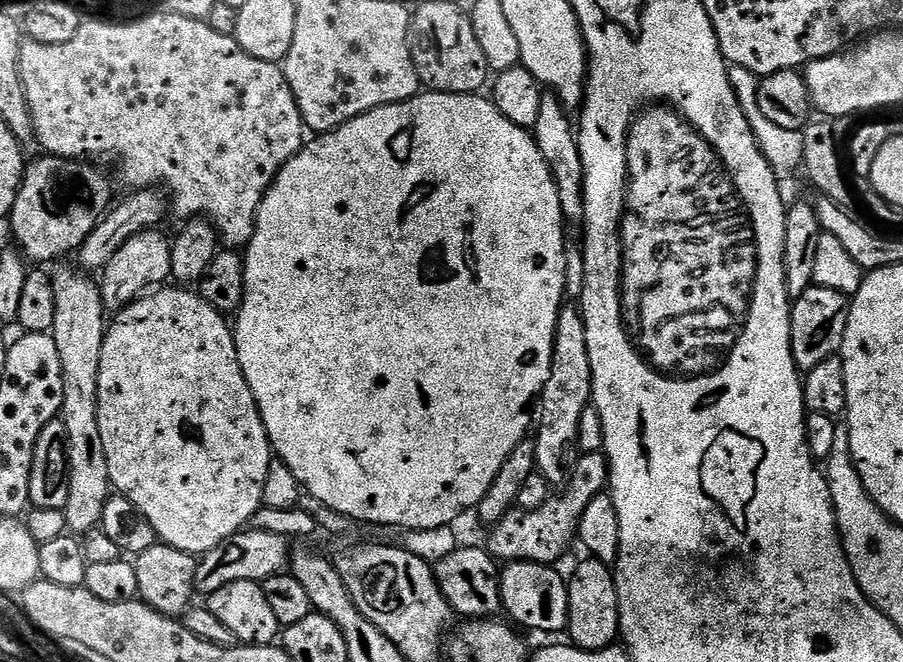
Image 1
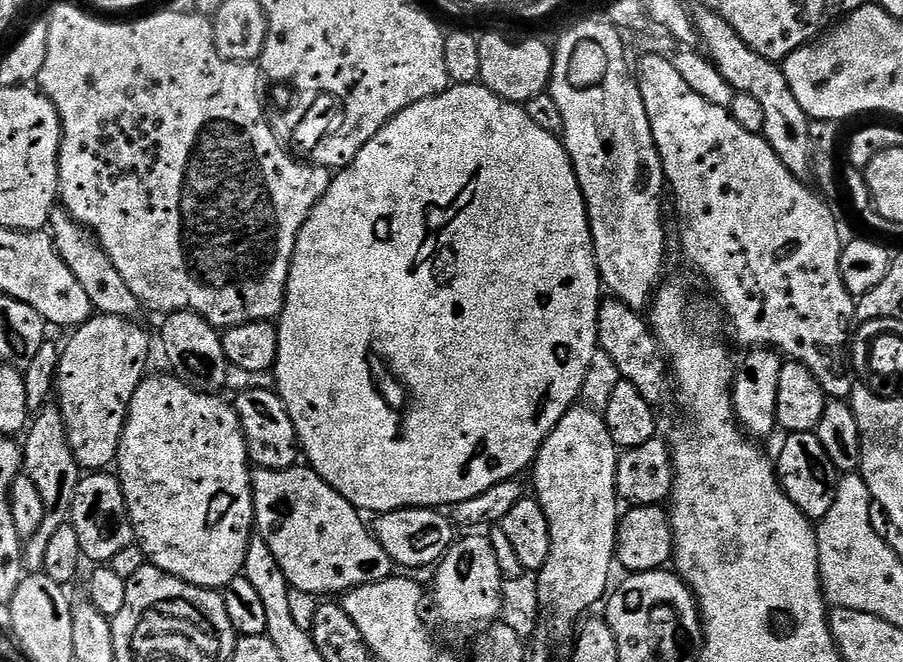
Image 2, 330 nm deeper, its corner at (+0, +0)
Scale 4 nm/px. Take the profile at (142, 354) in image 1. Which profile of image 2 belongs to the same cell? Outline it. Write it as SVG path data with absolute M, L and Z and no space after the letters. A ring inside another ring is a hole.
M169 374L169 376L152 376L149 375L143 382L138 386L138 390L134 394L134 398L130 402L128 407L128 421L124 424L124 433L120 439L120 449L116 455L116 462L114 465L115 471L118 473L118 479L122 486L122 494L126 498L126 506L128 507L128 513L132 519L132 535L135 543L139 544L140 549L144 551L147 563L154 568L160 568L163 572L168 572L171 576L176 577L177 580L184 581L185 585L193 588L211 588L213 590L223 590L234 577L241 575L244 571L244 563L246 562L246 550L250 546L250 542L254 538L254 525L256 522L255 516L255 504L254 498L252 497L252 473L253 469L250 467L250 461L248 459L248 443L244 437L244 431L242 430L242 422L238 418L235 407L231 403L228 404L223 400L223 395L213 394L211 392L200 392L191 383L185 383L184 380L179 378L175 374Z

